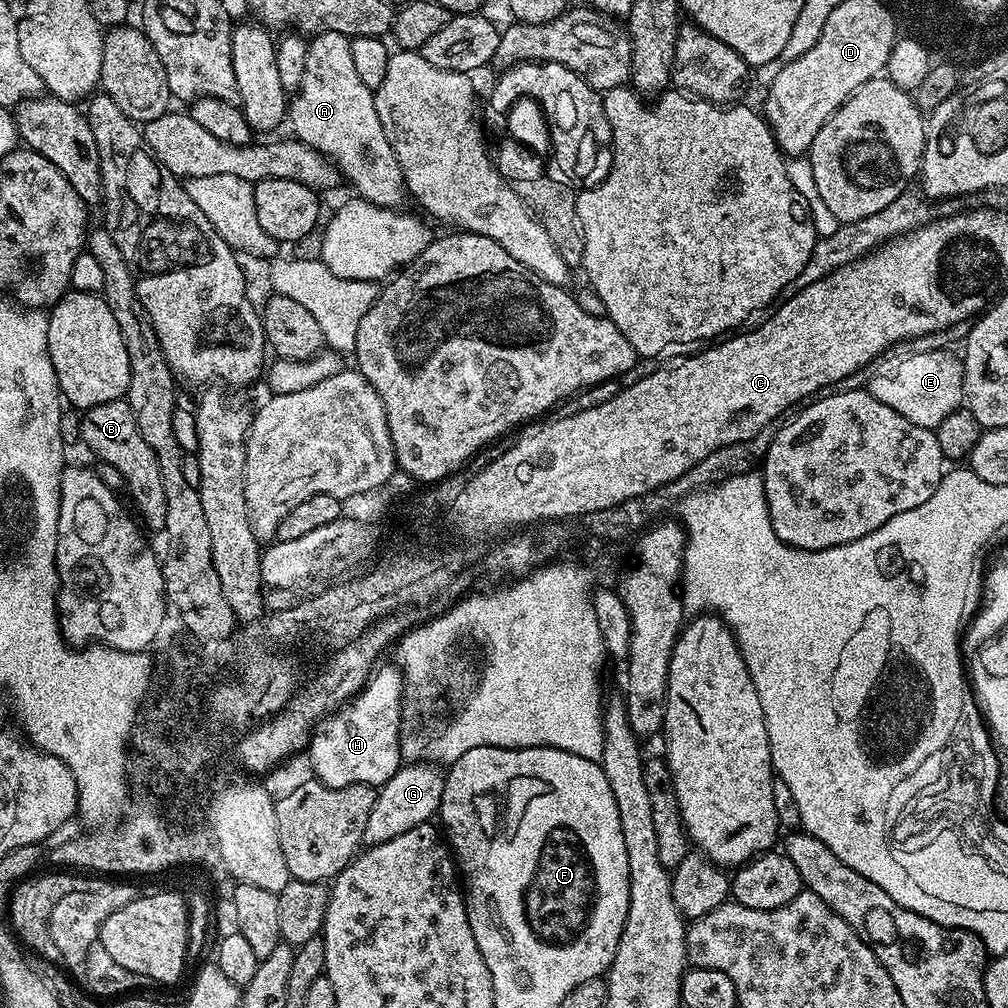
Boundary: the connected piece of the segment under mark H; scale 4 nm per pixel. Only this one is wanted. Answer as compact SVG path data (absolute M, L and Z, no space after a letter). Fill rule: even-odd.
M395 666L378 672L347 704L331 713L311 733L306 755L312 763L311 775L321 784L331 788L345 788L355 784L381 786L402 767L400 729L404 676Z

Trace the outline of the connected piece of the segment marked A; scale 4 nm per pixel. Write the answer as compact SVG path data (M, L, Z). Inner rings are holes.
M318 32L308 40L306 54L306 74L302 76L300 91L291 97L286 113L287 123L292 123L291 135L306 146L318 150L331 158L345 181L356 187L355 195L361 200L369 200L383 208L399 209L406 200L404 175L398 166L398 158L378 122L378 110L373 89L362 86L354 67L354 58L350 55L352 40L337 32Z

